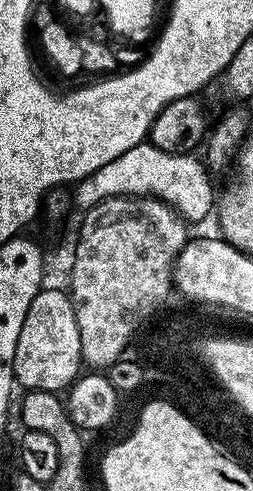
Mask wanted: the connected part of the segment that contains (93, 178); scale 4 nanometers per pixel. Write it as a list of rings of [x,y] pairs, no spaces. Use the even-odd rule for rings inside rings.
[[[147,142],[126,150],[114,162],[106,162],[102,170],[90,174],[75,185],[74,204],[80,210],[87,210],[100,200],[109,200],[112,196],[153,196],[184,217],[185,221],[204,220],[214,212],[214,192],[209,169],[196,161],[195,155],[170,154]]]

